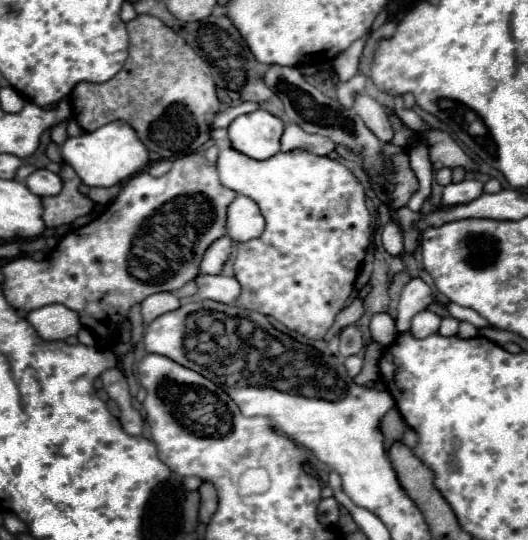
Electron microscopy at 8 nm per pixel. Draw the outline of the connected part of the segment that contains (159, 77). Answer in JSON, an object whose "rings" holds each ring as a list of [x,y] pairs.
{"rings":[[[137,16],[129,22],[129,56],[117,76],[103,84],[77,84],[69,96],[69,104],[73,110],[73,118],[85,132],[93,132],[113,120],[123,120],[135,128],[137,136],[151,152],[167,160],[193,154],[205,142],[209,142],[211,124],[221,106],[209,64],[201,56],[197,56],[197,52],[179,34],[175,34],[155,16]]]}

